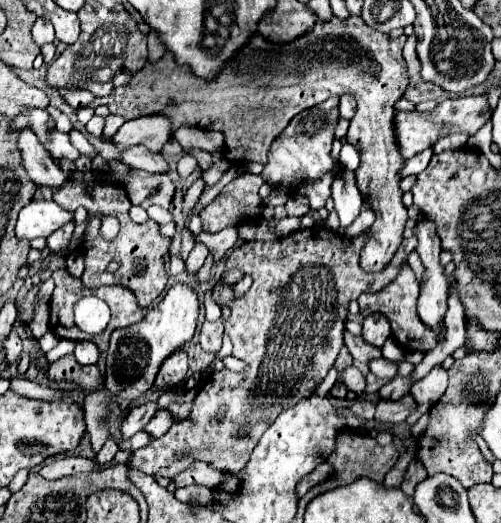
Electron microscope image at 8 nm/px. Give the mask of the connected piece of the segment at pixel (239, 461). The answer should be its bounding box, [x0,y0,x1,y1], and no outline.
[130,226,418,478]

